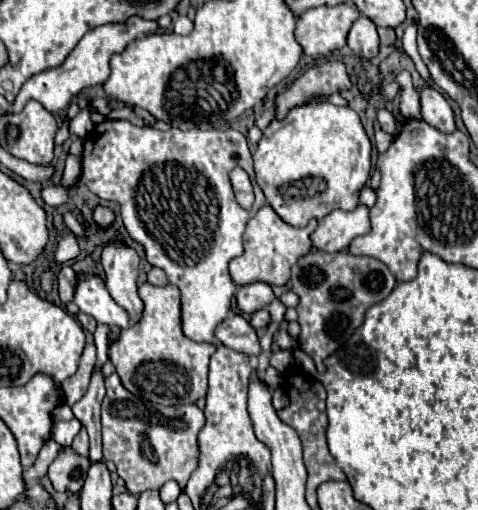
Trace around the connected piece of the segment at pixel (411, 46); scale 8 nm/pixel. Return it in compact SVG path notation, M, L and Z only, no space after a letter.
M409 26L409 28L405 30L405 34L403 34L403 50L405 50L405 52L407 52L407 56L413 60L413 64L415 64L415 68L417 68L417 72L421 74L421 78L429 82L431 74L429 74L427 66L423 64L423 60L421 60L419 52L417 52L417 42L415 42L415 36L417 36L417 28L415 28L415 26Z

